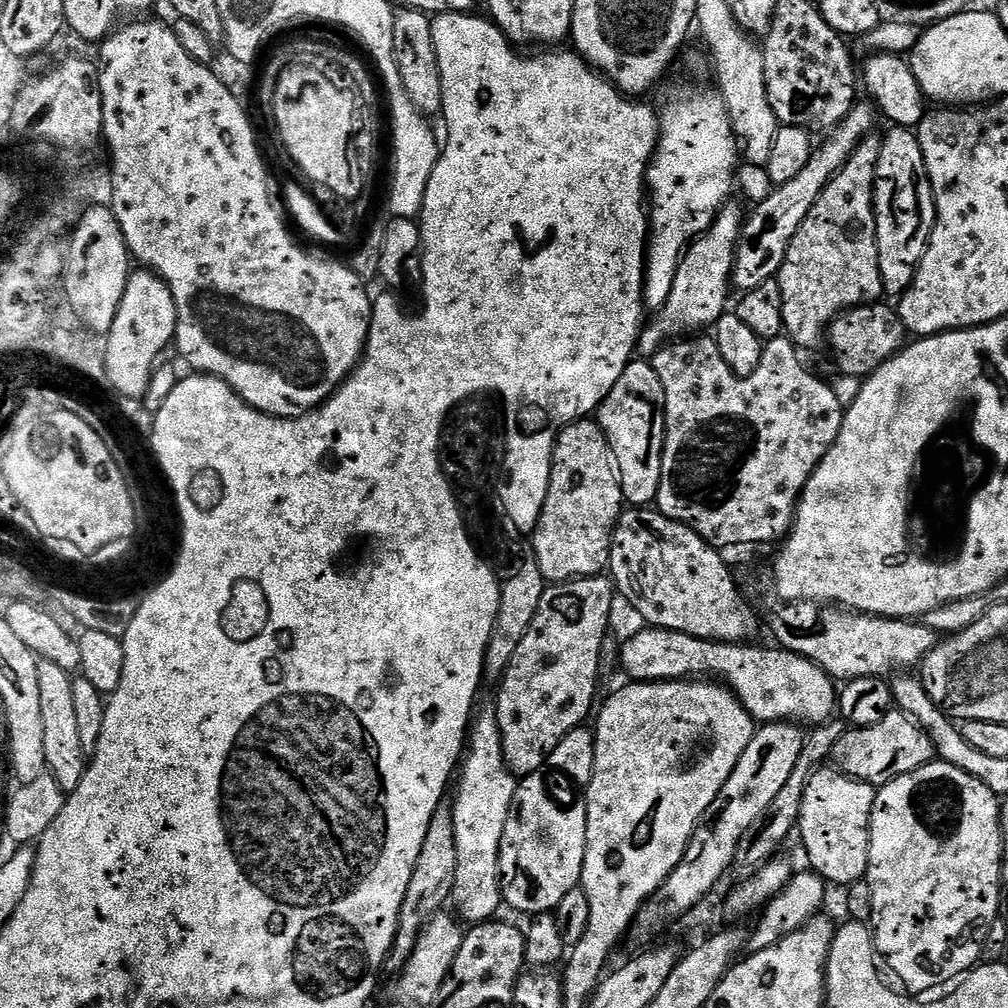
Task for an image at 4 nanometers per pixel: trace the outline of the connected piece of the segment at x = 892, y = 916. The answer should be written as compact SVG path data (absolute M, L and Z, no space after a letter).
M943 762L923 764L918 770L900 776L897 780L883 785L876 793L876 801L872 807L872 825L868 828L868 874L867 882L874 898L876 909L876 926L879 929L880 947L884 949L885 961L892 960L893 967L912 988L928 988L931 984L946 980L952 973L960 972L972 963L973 956L983 948L988 937L988 929L997 923L1000 912L1000 867L1004 864L1004 848L1006 841L1000 829L1001 801L996 793L991 792L978 778L966 774L966 770L958 770L958 766L950 766Z

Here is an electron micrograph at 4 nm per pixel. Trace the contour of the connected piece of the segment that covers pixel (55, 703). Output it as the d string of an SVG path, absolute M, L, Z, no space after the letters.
M41 659L38 663L38 698L42 705L42 738L46 749L46 769L58 782L58 786L70 793L82 782L86 767L86 753L78 734L78 722L74 711L73 677L60 664Z

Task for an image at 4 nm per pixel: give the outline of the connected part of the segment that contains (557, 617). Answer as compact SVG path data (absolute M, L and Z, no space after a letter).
M607 575L587 576L581 580L565 580L545 587L538 614L526 630L526 638L518 645L510 666L499 681L500 693L494 697L496 717L502 736L504 761L512 775L523 778L541 771L548 756L562 742L568 732L585 723L592 699L596 696L596 679L600 676L600 651L612 616L614 585Z

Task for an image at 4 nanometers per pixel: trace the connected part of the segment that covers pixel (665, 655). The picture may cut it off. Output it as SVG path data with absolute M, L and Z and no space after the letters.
M651 626L636 632L620 648L620 664L624 667L627 679L632 682L659 682L661 680L687 680L689 678L711 678L723 682L742 702L753 720L761 725L777 722L795 722L800 726L827 724L838 712L838 688L831 676L824 672L814 661L796 653L789 652L783 646L755 648L755 643L741 642L726 644L722 640L703 640L694 638L685 632L675 632L665 628Z

